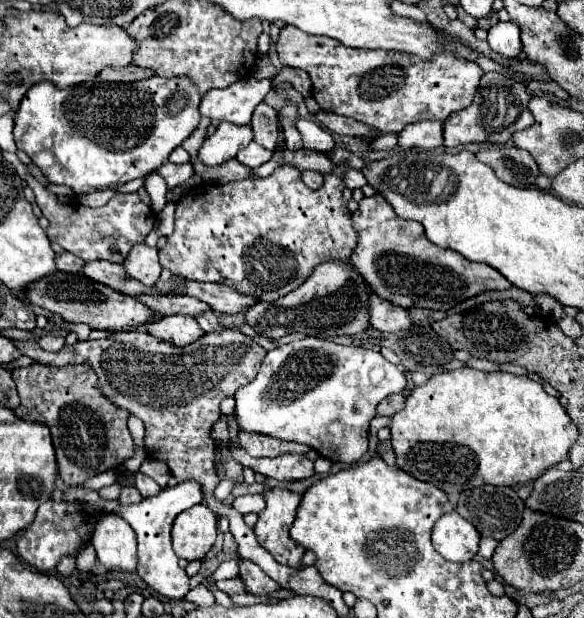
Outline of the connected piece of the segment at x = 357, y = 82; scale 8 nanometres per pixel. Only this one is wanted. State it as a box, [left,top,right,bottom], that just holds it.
[275,26,483,134]

